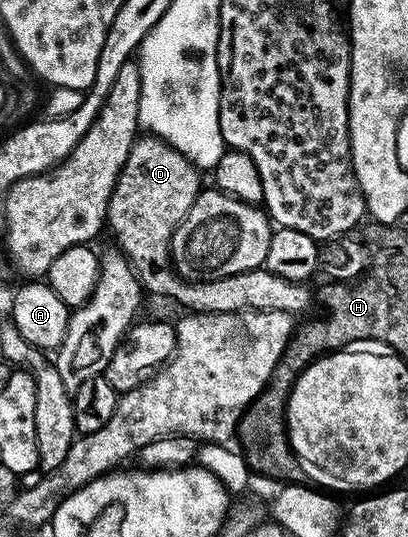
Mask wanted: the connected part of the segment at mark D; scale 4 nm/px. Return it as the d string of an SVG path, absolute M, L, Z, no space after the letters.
M144 135L135 140L128 155L128 161L122 166L117 177L112 197L109 199L109 209L106 210L106 225L111 231L117 245L137 273L140 284L147 294L164 297L186 307L185 310L193 314L251 311L275 311L288 313L295 317L302 317L311 310L316 295L309 282L292 281L288 277L276 277L276 273L267 271L265 266L246 271L243 275L229 275L215 279L184 279L174 268L170 258L170 243L174 231L182 223L188 209L195 203L198 194L201 194L200 171L189 162L174 147L170 147L165 140L158 136Z

